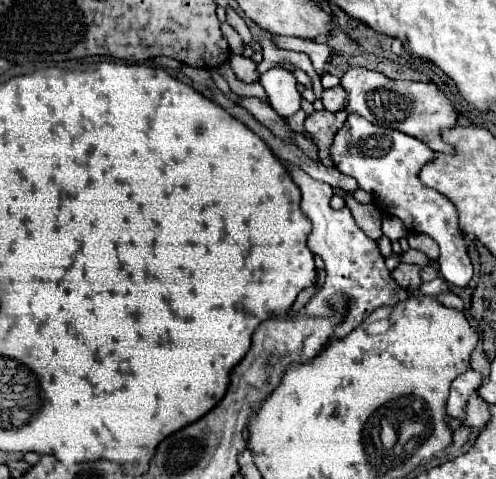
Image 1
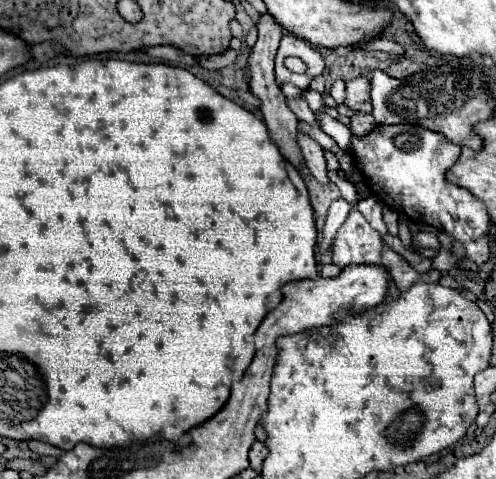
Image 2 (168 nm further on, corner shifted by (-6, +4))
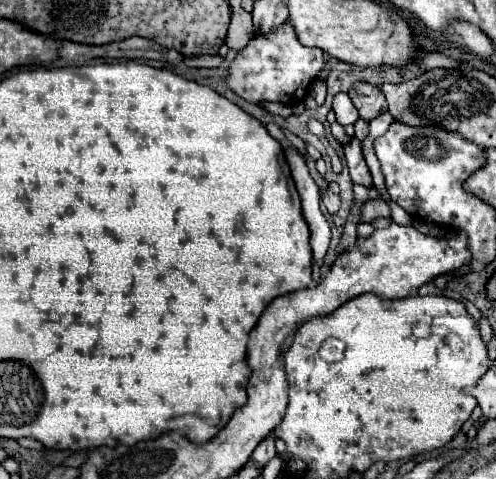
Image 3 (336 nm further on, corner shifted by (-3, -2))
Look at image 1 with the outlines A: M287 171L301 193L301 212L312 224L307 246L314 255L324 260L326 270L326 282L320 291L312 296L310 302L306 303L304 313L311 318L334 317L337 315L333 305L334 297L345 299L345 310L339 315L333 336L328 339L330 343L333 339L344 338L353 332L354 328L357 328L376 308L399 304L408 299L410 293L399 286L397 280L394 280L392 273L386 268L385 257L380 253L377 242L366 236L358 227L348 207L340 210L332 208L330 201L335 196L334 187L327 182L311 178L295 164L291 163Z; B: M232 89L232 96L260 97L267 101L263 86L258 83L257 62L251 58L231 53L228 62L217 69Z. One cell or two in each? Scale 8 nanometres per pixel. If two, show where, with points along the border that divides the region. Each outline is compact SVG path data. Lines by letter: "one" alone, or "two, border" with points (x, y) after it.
A: one
B: two, border (227, 63), (228, 68), (241, 81), (257, 81)

